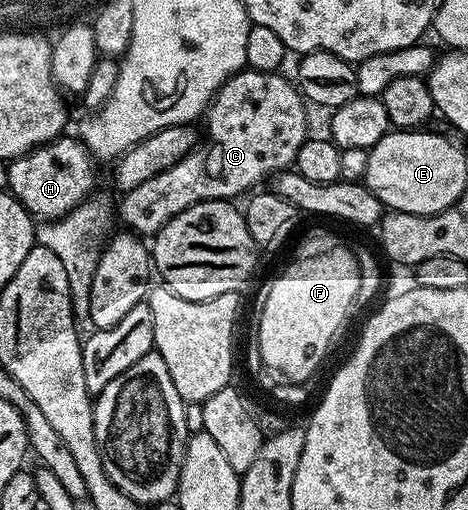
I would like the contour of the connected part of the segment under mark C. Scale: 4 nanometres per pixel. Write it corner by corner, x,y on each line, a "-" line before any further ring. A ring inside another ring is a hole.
246,67
227,78
214,97
213,104
203,114
205,133
203,129
203,136
188,155
153,179
147,179
147,183
139,183
139,187
126,189
120,194
121,221
125,224
122,226
138,235
156,235
172,217
195,203
237,199
233,197
256,190
264,177
272,178
286,172
296,162
299,147
303,147
311,130
309,113
305,110
307,102
301,96
300,88
292,80
289,82
281,76
280,72
264,73

